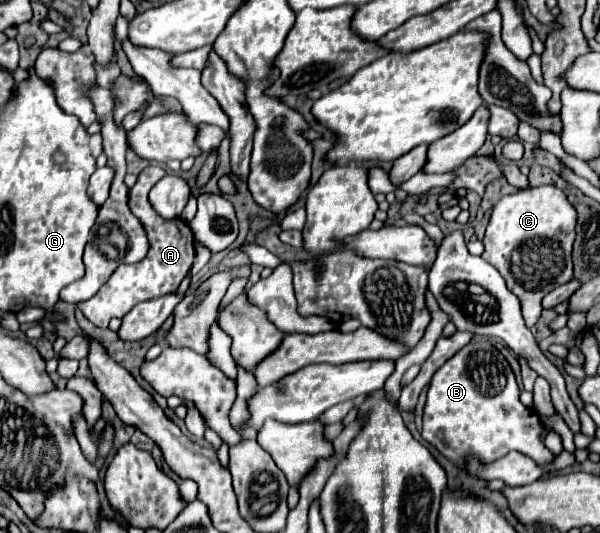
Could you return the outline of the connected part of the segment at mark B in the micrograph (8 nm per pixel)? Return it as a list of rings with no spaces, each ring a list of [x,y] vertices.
[[[488,339],[472,341],[434,373],[424,407],[422,437],[460,467],[464,467],[464,459],[470,453],[478,455],[484,463],[492,463],[510,451],[520,451],[546,465],[554,455],[540,439],[544,431],[542,419],[534,409],[524,407],[518,395],[520,391],[514,373],[504,355],[498,349],[494,351],[494,345]]]

